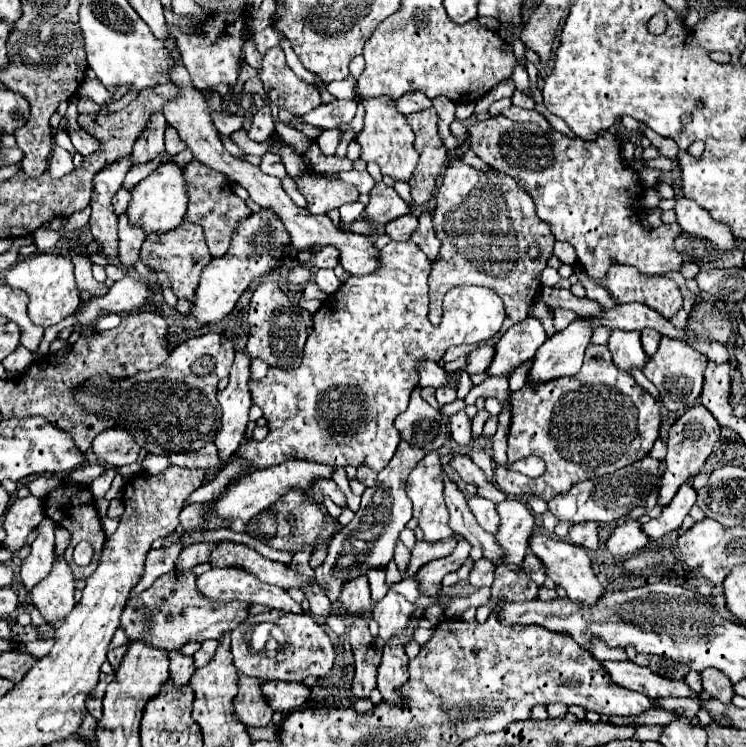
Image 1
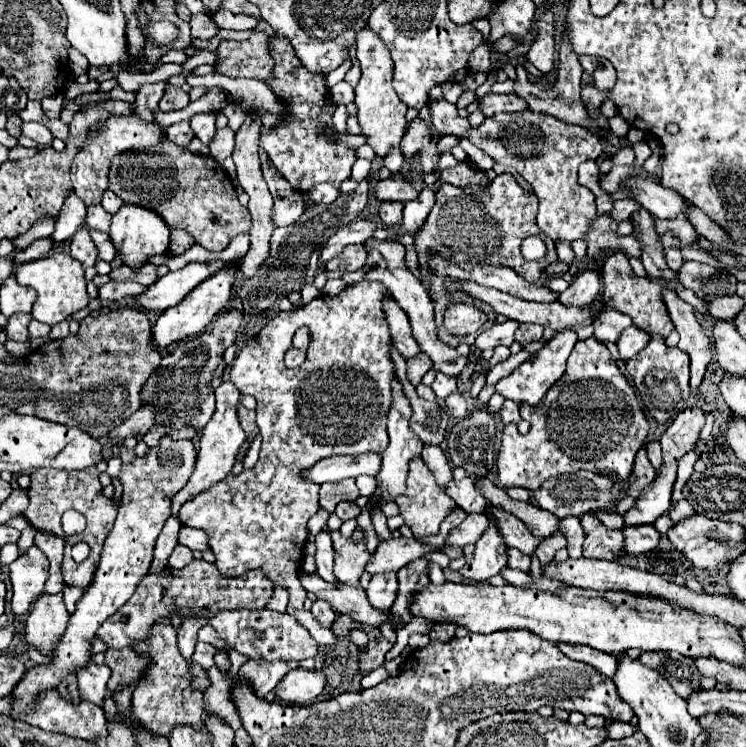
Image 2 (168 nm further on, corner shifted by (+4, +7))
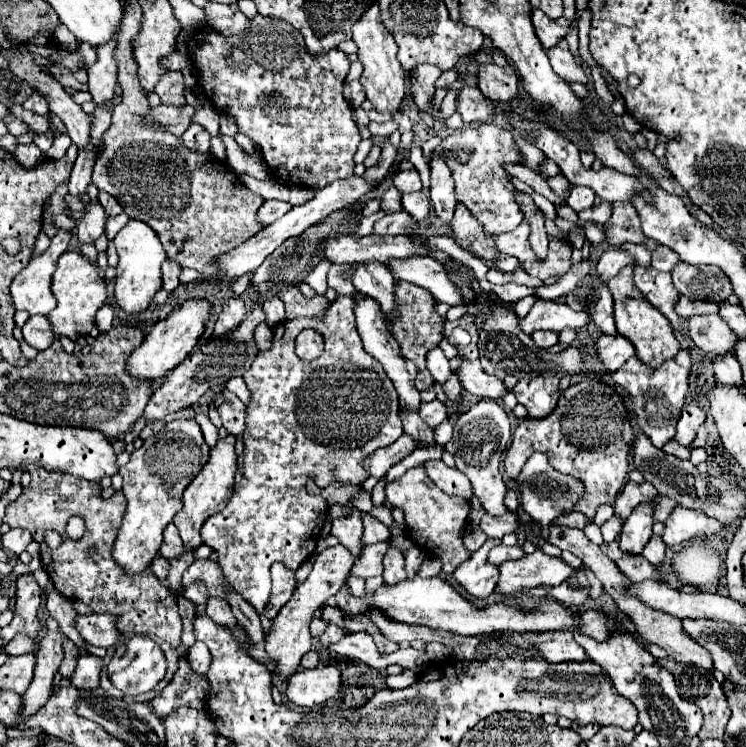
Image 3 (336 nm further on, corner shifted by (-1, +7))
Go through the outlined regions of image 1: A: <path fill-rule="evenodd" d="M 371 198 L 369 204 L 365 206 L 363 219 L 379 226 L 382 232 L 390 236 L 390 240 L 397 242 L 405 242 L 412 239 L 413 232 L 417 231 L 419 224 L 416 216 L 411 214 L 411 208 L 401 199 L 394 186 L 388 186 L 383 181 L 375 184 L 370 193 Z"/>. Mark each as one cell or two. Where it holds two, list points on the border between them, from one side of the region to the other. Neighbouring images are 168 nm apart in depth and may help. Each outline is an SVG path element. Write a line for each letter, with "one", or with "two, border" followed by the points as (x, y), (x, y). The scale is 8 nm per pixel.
A: two, border (409, 213), (391, 219), (382, 229)

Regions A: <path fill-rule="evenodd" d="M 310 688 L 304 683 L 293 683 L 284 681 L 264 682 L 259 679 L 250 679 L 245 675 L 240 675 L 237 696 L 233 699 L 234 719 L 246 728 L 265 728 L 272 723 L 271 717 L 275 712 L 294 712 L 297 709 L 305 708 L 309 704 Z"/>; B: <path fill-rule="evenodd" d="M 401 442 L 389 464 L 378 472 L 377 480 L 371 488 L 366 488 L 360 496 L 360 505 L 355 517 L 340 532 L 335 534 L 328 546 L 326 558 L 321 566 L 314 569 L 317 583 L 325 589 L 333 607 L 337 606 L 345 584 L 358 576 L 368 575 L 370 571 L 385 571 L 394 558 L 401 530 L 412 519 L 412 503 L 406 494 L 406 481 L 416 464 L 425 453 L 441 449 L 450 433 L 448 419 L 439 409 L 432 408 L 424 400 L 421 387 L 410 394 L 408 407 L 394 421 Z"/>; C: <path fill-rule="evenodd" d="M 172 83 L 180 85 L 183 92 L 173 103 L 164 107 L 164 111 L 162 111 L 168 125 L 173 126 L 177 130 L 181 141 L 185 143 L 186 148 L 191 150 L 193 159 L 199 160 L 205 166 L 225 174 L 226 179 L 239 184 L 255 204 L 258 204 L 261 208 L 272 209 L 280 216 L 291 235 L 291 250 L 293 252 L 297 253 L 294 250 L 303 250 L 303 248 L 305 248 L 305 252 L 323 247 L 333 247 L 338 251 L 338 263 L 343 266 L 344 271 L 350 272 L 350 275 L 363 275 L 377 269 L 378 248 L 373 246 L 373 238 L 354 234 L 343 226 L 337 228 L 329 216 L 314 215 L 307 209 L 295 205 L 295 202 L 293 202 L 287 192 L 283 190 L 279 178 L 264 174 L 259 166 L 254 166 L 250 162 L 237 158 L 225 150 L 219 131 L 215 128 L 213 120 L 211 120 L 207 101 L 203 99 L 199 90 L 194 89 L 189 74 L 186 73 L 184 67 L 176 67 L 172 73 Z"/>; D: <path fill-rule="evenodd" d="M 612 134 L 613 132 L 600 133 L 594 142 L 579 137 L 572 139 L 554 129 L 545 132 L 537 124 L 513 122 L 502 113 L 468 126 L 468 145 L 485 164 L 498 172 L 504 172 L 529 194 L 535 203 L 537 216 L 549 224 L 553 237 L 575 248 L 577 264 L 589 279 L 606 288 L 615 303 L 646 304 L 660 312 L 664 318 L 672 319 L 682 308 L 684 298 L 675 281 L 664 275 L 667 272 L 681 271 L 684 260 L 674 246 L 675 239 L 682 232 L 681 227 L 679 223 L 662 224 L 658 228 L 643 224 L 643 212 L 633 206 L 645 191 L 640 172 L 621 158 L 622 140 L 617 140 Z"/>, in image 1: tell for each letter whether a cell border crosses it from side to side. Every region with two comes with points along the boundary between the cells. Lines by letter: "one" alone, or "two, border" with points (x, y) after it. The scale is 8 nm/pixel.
A: two, border (264, 683), (259, 687), (260, 692), (273, 711)
B: two, border (401, 441), (404, 440), (418, 447), (424, 453)
C: one
D: two, border (663, 275), (648, 275), (633, 265), (618, 264), (612, 266), (607, 271), (601, 282)

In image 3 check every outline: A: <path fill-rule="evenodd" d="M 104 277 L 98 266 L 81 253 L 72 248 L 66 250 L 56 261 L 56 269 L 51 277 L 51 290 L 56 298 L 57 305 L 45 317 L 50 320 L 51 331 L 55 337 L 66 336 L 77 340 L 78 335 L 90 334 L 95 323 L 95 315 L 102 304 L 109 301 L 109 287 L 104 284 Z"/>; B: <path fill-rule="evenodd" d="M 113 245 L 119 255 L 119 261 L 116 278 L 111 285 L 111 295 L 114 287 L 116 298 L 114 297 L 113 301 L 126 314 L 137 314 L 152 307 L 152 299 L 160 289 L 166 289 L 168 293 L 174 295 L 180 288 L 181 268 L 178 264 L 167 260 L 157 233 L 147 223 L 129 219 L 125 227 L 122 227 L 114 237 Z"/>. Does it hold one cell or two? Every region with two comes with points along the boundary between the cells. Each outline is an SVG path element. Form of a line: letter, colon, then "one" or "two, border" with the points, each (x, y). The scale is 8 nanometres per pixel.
A: one
B: two, border (166, 259), (160, 265), (161, 288)

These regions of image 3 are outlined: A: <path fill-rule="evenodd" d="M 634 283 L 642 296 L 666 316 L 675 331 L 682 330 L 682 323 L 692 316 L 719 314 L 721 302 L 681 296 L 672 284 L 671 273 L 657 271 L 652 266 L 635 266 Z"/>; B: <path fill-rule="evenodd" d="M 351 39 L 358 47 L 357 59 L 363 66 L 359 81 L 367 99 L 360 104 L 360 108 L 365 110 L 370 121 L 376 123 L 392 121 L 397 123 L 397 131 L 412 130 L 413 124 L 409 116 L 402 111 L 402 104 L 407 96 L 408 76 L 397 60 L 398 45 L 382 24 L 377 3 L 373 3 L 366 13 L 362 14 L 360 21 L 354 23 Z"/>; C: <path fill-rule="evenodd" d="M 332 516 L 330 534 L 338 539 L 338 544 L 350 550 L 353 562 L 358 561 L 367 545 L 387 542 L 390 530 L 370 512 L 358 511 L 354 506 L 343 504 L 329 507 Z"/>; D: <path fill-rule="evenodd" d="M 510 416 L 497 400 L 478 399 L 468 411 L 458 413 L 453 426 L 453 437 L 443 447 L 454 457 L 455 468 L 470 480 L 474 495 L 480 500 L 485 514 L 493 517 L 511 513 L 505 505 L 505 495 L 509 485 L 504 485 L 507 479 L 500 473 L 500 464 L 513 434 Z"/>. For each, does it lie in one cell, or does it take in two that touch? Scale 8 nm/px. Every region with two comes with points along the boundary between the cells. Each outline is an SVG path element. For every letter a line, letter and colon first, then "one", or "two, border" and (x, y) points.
A: two, border (681, 296), (675, 302), (674, 310), (686, 320)
B: two, border (367, 99), (378, 112), (387, 114), (392, 120)
C: two, border (361, 512), (360, 517), (364, 527), (362, 542), (365, 545)
D: one

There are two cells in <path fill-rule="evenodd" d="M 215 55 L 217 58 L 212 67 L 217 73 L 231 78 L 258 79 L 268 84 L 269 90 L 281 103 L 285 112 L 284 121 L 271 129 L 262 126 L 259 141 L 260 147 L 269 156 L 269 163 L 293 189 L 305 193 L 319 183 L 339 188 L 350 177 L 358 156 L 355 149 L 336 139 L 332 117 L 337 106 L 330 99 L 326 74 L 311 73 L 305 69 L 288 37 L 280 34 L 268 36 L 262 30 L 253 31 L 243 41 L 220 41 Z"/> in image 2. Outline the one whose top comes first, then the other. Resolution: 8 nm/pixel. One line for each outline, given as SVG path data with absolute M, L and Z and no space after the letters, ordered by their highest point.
M261 30L253 31L243 41L220 41L212 67L217 73L231 78L258 79L270 84L274 62L268 51L268 39L268 34Z
M269 35L268 51L274 62L272 80L268 87L281 103L285 119L271 129L262 126L260 147L267 152L269 163L298 192L305 193L319 183L329 183L339 188L350 177L352 165L358 156L355 149L336 139L332 117L337 106L330 99L326 74L311 73L305 69L295 54L293 44L283 35Z

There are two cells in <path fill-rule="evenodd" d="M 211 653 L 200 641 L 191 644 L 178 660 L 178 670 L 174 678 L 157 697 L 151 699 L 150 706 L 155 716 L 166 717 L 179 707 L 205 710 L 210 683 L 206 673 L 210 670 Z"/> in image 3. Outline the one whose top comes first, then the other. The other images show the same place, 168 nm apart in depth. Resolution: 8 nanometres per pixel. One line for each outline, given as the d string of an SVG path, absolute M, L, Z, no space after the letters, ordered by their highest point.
M200 641L191 644L187 649L187 661L190 663L191 669L201 675L206 675L210 670L211 653L206 645Z
M181 654L178 670L174 678L157 697L151 699L150 706L155 716L166 717L179 707L205 710L210 683L206 675L196 673L187 661L187 654Z

